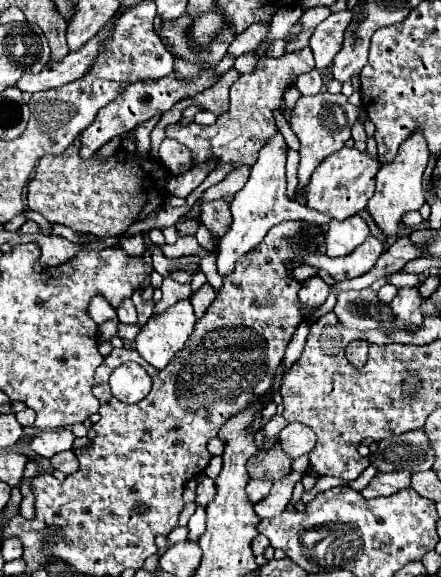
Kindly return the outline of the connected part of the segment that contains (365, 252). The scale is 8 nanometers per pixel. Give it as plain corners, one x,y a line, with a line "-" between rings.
370,235
362,245
358,245
352,253
348,253
344,257
328,257
324,253
308,253
308,255
302,255
299,260
293,259
290,266
310,265
330,273
330,277
334,281
348,281
348,279
368,273
376,265
376,261
382,253
384,253
382,243

